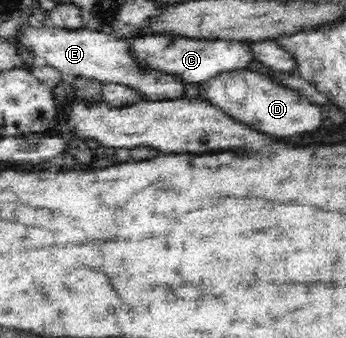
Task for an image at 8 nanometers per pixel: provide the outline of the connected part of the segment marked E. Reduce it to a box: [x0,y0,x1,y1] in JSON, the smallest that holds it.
[17,23,185,101]

